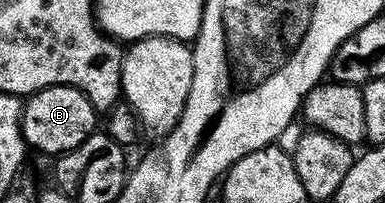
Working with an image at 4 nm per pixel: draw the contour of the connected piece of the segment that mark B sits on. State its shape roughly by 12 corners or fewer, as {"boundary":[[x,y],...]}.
{"boundary":[[52,85],[22,104],[27,148],[57,157],[100,123],[79,87]]}

